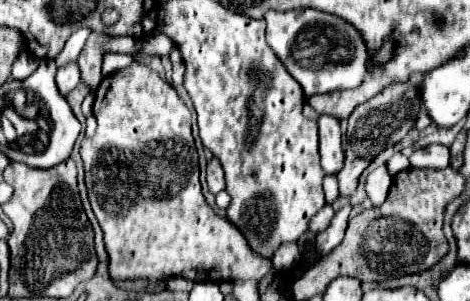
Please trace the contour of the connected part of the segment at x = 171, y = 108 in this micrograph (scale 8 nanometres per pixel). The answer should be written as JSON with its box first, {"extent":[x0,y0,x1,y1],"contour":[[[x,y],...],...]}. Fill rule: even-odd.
{"extent":[81,61,272,281],"contour":[[[133,61],[129,67],[107,75],[97,89],[93,105],[97,131],[91,139],[81,143],[81,157],[85,163],[85,185],[93,213],[103,229],[103,241],[109,255],[109,275],[119,281],[135,279],[163,279],[183,277],[187,281],[260,281],[272,268],[272,262],[253,253],[245,237],[227,217],[219,217],[205,201],[199,183],[199,159],[191,135],[191,113],[167,81],[151,67]],[[133,173],[139,173],[133,185]],[[125,195],[137,197],[125,209]]]}

